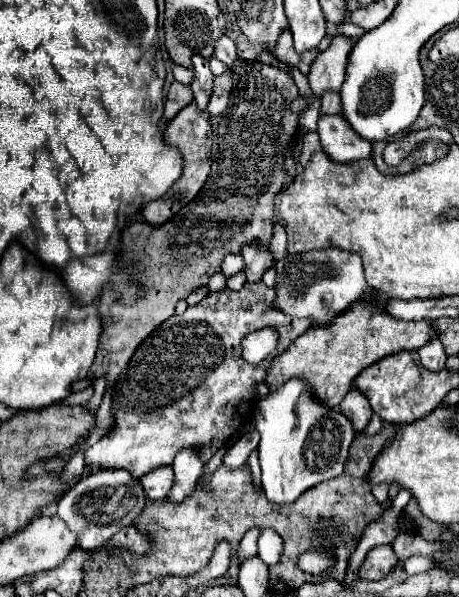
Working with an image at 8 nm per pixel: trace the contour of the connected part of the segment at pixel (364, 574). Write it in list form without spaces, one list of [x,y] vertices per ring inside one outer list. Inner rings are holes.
[[[377,546],[373,550],[369,550],[365,562],[361,564],[359,576],[363,580],[381,580],[385,578],[391,568],[397,564],[397,556],[393,552],[391,546]]]

